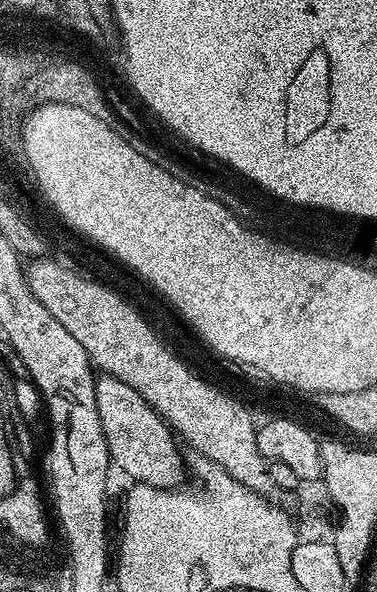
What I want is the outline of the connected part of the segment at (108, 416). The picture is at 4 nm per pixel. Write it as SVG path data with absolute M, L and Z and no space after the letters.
M104 373L95 379L95 405L99 409L99 425L103 425L103 437L107 441L109 462L133 479L134 484L159 489L177 489L187 475L187 459L177 448L178 440L161 414L149 404L127 381L119 381Z

